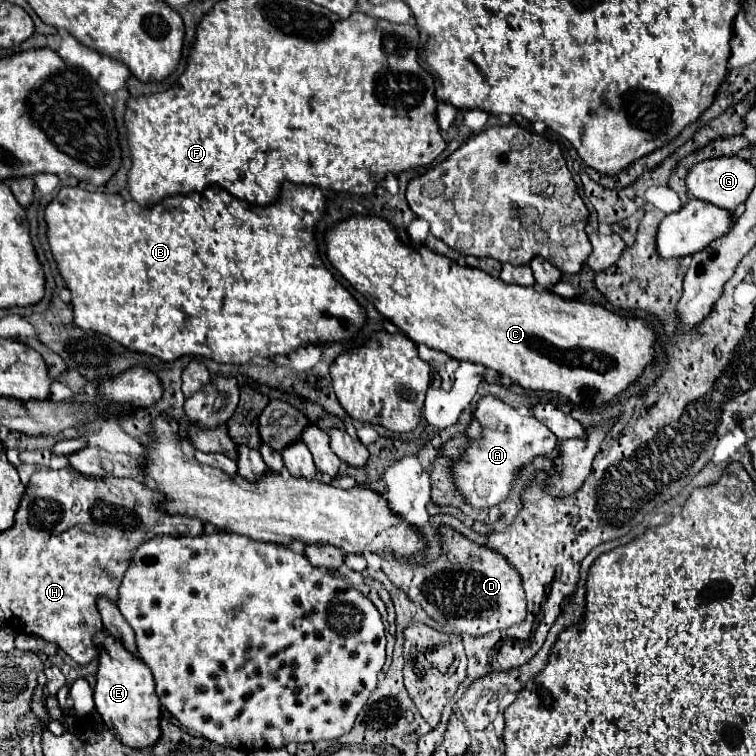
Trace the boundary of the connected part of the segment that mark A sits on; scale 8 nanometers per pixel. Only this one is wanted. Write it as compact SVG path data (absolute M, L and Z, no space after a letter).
M490 394L478 400L472 418L480 422L482 436L468 440L466 448L450 464L450 474L466 504L472 508L492 508L506 500L520 476L520 470L534 458L548 456L556 448L558 440L534 416L522 416L510 404Z

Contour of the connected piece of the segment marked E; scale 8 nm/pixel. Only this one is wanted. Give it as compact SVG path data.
M96 632L92 640L96 642L96 648L102 648L98 654L94 686L96 712L122 744L128 744L130 748L146 748L154 744L160 736L160 700L154 692L150 668L146 668L146 664L142 664L138 656L126 650L124 644L110 632Z

